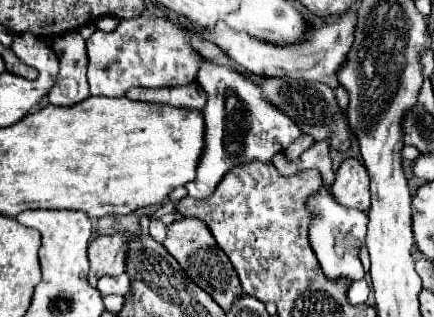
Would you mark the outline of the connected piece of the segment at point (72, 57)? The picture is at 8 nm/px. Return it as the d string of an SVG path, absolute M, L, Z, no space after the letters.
M69 31L61 37L55 37L53 49L61 59L61 69L47 99L51 105L71 107L89 97L85 39L79 31Z

